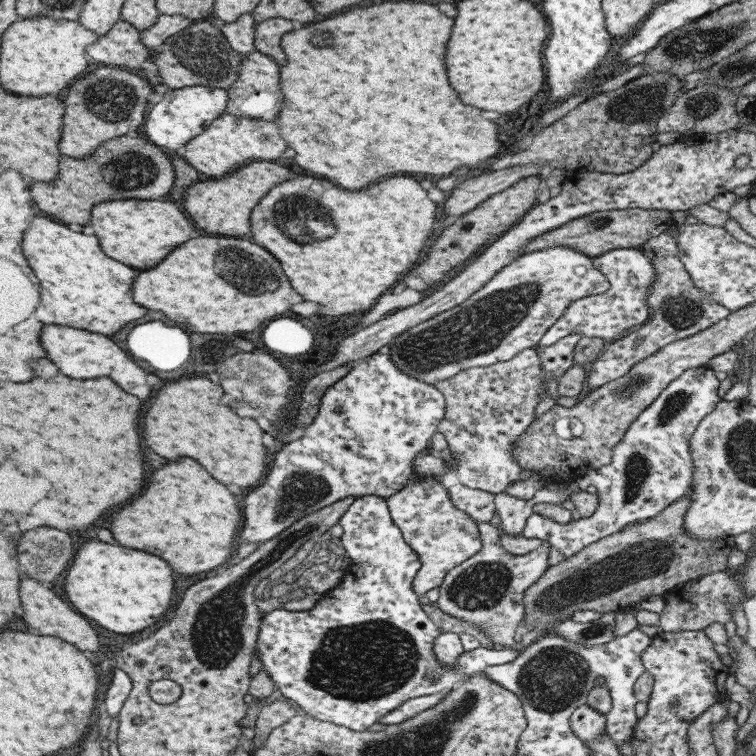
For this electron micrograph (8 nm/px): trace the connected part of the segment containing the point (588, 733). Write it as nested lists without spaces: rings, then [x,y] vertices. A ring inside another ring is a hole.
[[[581,705],[570,716],[570,729],[580,741],[604,740],[610,738],[607,732],[606,716],[600,715],[594,708]]]

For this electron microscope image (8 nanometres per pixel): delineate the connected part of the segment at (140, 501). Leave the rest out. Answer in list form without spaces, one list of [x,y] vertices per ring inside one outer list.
[[[184,458],[180,462],[176,462],[176,460],[168,462],[160,468],[156,468],[154,472],[150,472],[148,484],[140,492],[140,496],[134,498],[130,504],[120,506],[112,514],[110,532],[114,534],[114,538],[120,546],[152,552],[152,554],[164,558],[176,572],[194,576],[200,572],[208,573],[208,570],[226,562],[226,558],[232,554],[234,530],[238,530],[242,518],[234,494],[224,484],[214,480],[206,472],[206,468],[202,468],[196,460]]]

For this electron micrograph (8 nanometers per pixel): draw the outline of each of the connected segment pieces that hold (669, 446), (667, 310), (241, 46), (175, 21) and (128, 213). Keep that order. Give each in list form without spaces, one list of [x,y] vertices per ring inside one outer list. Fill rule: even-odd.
[[[708,366],[683,372],[680,377],[668,384],[656,397],[656,400],[644,409],[628,427],[622,440],[613,448],[610,464],[605,464],[596,470],[587,470],[582,475],[576,476],[575,483],[581,491],[586,491],[590,485],[594,485],[598,491],[599,503],[595,513],[591,517],[579,518],[562,524],[547,516],[542,516],[540,513],[533,512],[527,518],[521,535],[533,539],[543,539],[547,544],[556,547],[567,559],[579,553],[589,544],[598,542],[601,538],[654,518],[665,508],[685,496],[691,490],[692,484],[692,459],[689,442],[696,427],[700,422],[703,422],[704,416],[712,412],[712,409],[720,402],[718,388],[720,388],[720,381]]]
[[[661,233],[660,236],[648,240],[646,244],[638,248],[643,251],[644,256],[651,260],[659,272],[659,277],[655,278],[651,284],[647,296],[649,318],[642,326],[638,326],[625,336],[605,346],[599,358],[592,364],[584,392],[593,391],[608,381],[624,376],[632,366],[644,358],[676,340],[683,340],[698,334],[731,313],[731,310],[712,300],[707,292],[702,291],[693,283],[679,259],[676,233]]]
[[[251,13],[240,15],[234,22],[225,24],[216,22],[218,30],[227,38],[231,47],[243,55],[257,50],[255,47],[255,24]]]
[[[162,15],[147,29],[139,31],[141,41],[151,50],[159,49],[162,43],[178,31],[188,28],[194,20],[182,15]]]
[[[162,199],[111,200],[96,204],[92,208],[88,225],[94,230],[94,235],[106,256],[138,270],[156,266],[170,250],[176,250],[178,244],[184,244],[186,240],[204,234],[176,203]]]

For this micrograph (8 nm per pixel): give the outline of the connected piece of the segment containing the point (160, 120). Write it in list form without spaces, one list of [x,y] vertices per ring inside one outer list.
[[[191,86],[179,89],[164,88],[150,106],[150,114],[142,124],[149,141],[165,151],[181,151],[183,146],[198,136],[214,119],[226,113],[229,96],[221,88]]]

